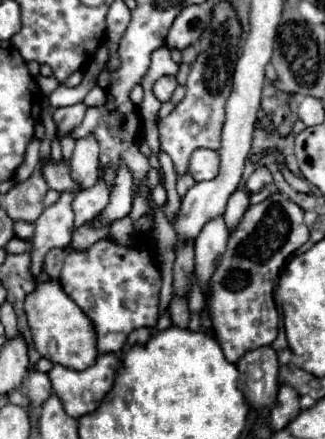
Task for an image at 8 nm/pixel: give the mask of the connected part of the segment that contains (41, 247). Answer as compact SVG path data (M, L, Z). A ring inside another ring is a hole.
M77 191L61 193L61 199L47 207L41 217L35 221L35 233L31 237L31 273L39 277L43 269L45 255L55 247L67 247L71 243L73 233L73 209L71 201Z

